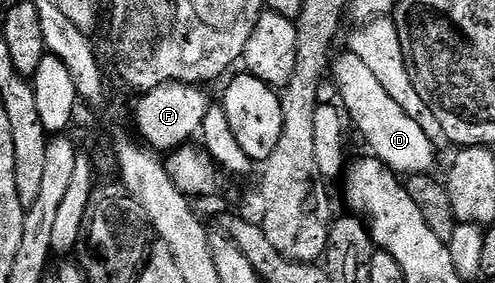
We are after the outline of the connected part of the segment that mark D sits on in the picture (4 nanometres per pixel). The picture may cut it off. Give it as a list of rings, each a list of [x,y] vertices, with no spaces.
[[[352,51],[339,55],[331,60],[330,79],[336,82],[336,91],[344,102],[342,107],[350,123],[352,118],[353,125],[364,134],[372,150],[369,152],[397,173],[418,175],[431,172],[431,167],[436,163],[437,144],[432,143],[430,137],[422,133],[422,125],[418,125],[414,117],[406,117],[406,113],[402,113],[402,105],[398,105],[398,101],[394,101],[394,97],[382,89],[375,66],[369,60],[367,63],[362,56]]]

